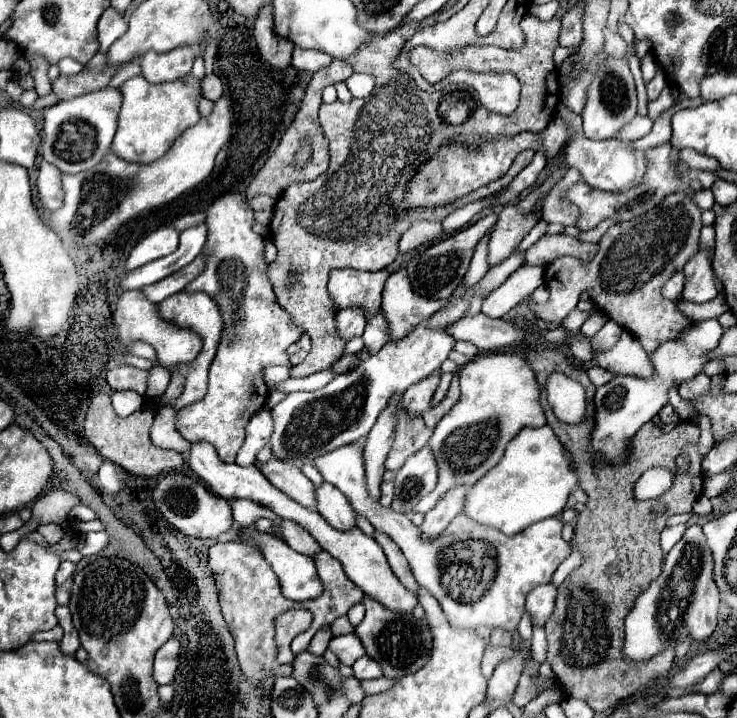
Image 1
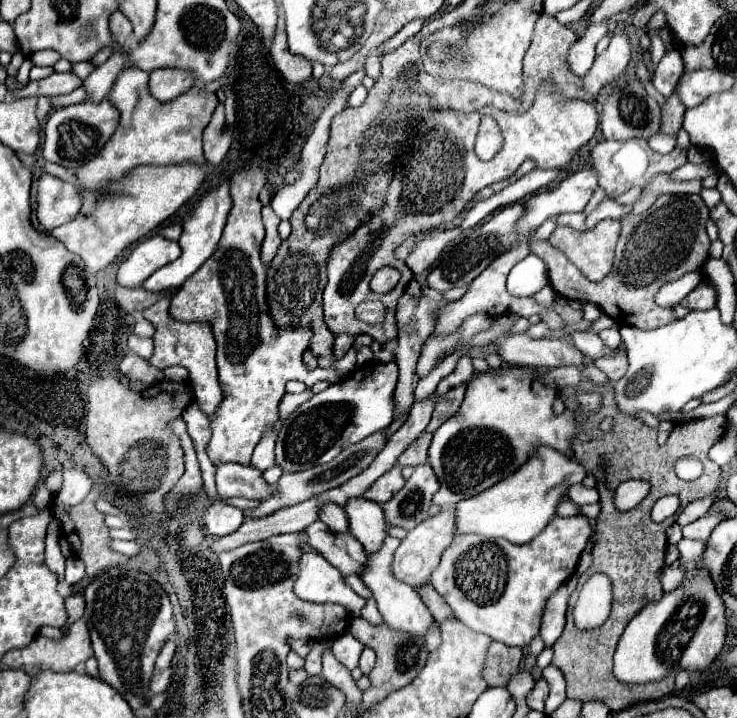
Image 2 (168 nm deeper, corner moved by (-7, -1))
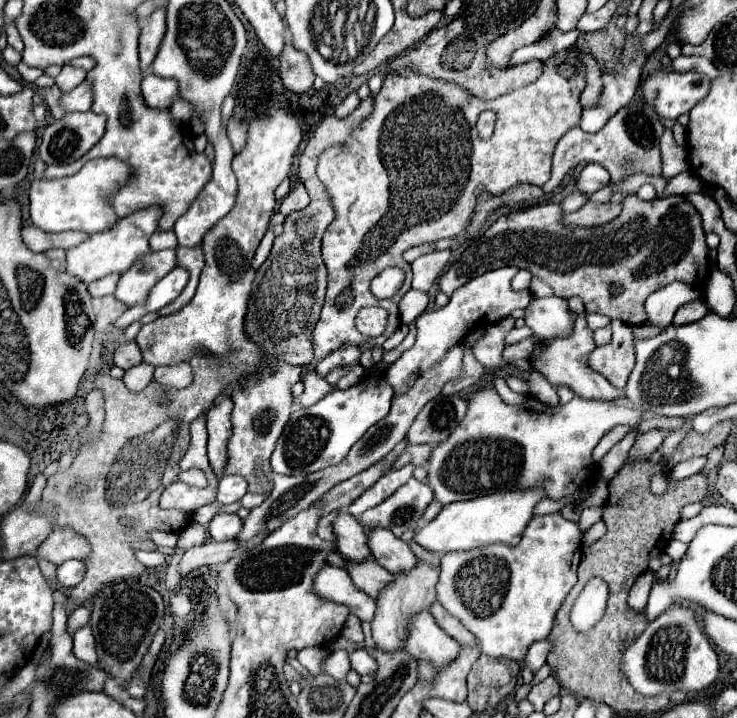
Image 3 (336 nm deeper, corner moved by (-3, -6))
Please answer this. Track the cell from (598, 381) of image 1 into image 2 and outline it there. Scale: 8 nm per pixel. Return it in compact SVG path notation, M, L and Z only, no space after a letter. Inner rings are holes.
M612 355L608 359L596 359L594 365L610 379L610 381L618 381L620 377L624 377L626 369L628 369L628 361L626 355Z

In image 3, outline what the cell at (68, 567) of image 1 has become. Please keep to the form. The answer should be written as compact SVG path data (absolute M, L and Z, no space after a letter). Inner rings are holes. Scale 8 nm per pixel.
M66 560L64 564L58 566L56 578L58 578L60 586L72 588L84 578L84 572L86 572L86 566L84 566L82 560Z

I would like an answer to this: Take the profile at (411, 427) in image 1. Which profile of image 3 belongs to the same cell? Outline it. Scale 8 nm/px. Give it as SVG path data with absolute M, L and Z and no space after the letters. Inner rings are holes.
M428 444L408 446L408 448L394 460L392 468L398 470L398 468L402 468L406 462L412 462L412 464L416 464L416 466L424 466L424 464L428 462L428 458L430 458L430 450L432 450L432 448L430 448Z

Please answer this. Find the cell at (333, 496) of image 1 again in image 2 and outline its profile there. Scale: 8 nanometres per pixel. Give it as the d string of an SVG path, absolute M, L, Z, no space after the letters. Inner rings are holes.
M354 497L348 499L344 511L348 517L350 535L356 537L368 553L376 551L386 537L386 519L382 507L364 497Z

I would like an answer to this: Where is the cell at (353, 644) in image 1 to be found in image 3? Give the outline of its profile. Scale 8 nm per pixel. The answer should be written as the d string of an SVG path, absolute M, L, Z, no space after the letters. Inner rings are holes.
M334 650L322 662L322 672L332 676L332 678L336 678L336 680L344 680L348 670L350 670L350 660L348 660L348 652L346 650Z

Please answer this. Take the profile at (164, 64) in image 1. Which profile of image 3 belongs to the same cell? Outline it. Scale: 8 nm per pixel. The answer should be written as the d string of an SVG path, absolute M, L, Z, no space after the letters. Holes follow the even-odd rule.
M148 74L142 80L142 96L144 96L146 106L156 108L156 110L166 110L178 98L178 84L176 80Z

